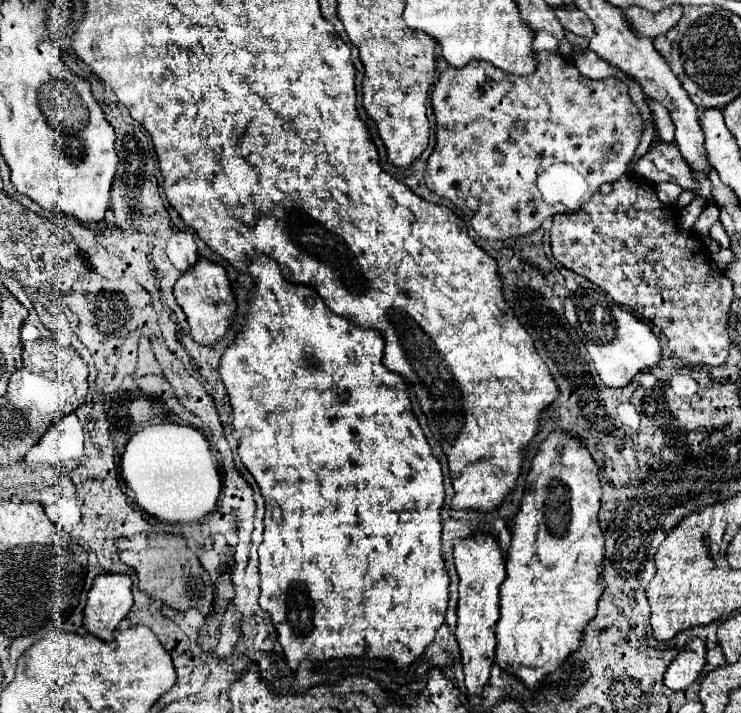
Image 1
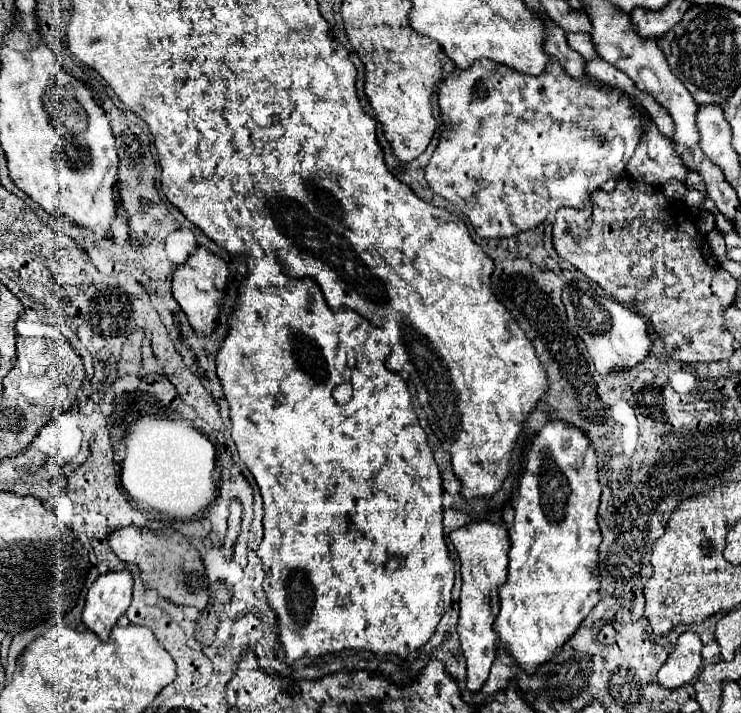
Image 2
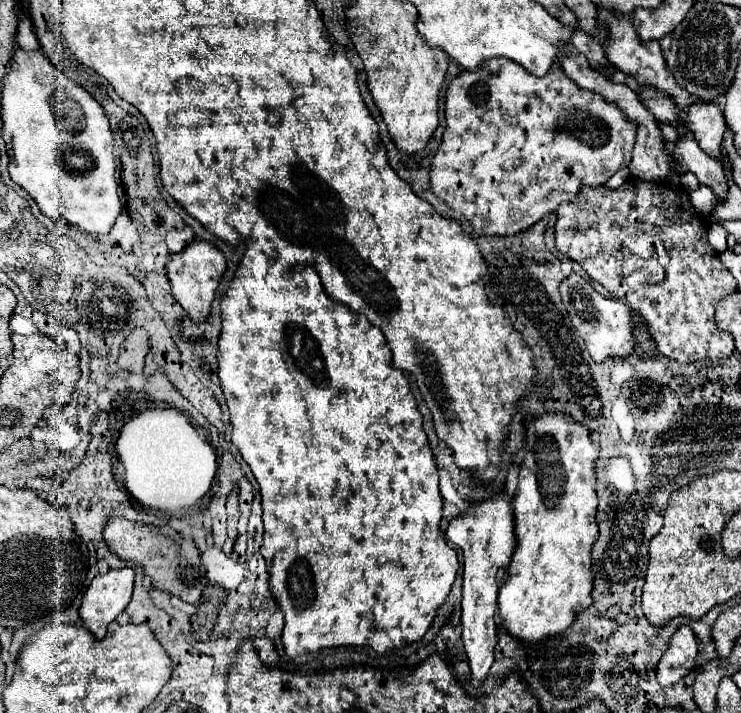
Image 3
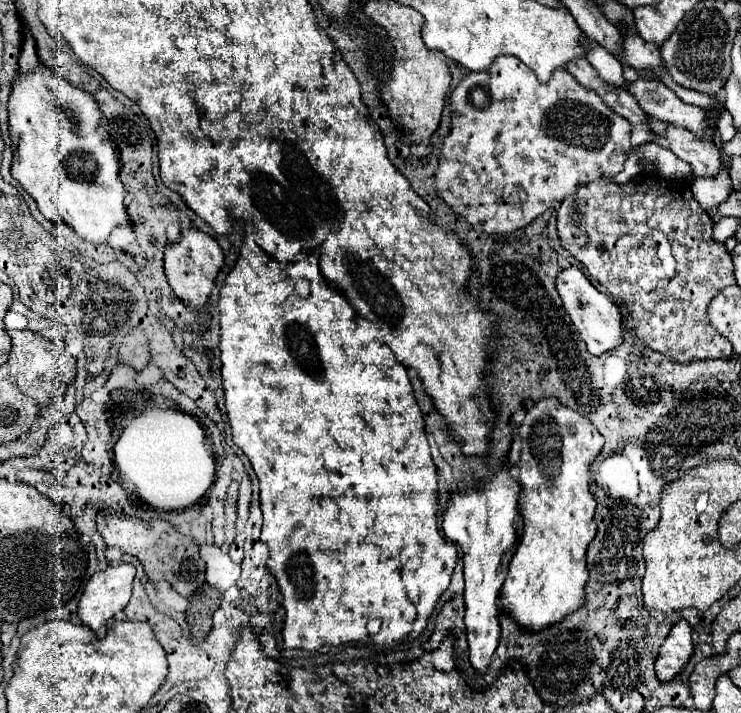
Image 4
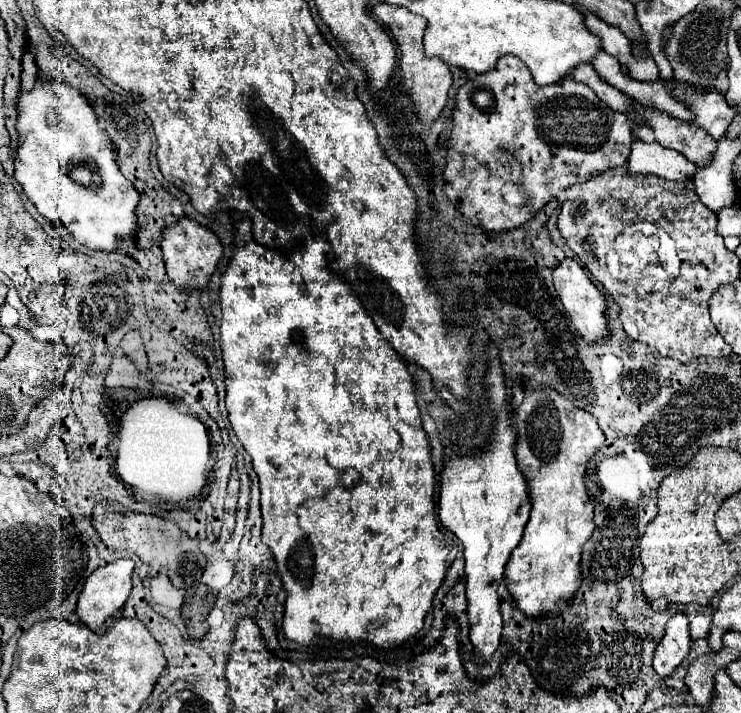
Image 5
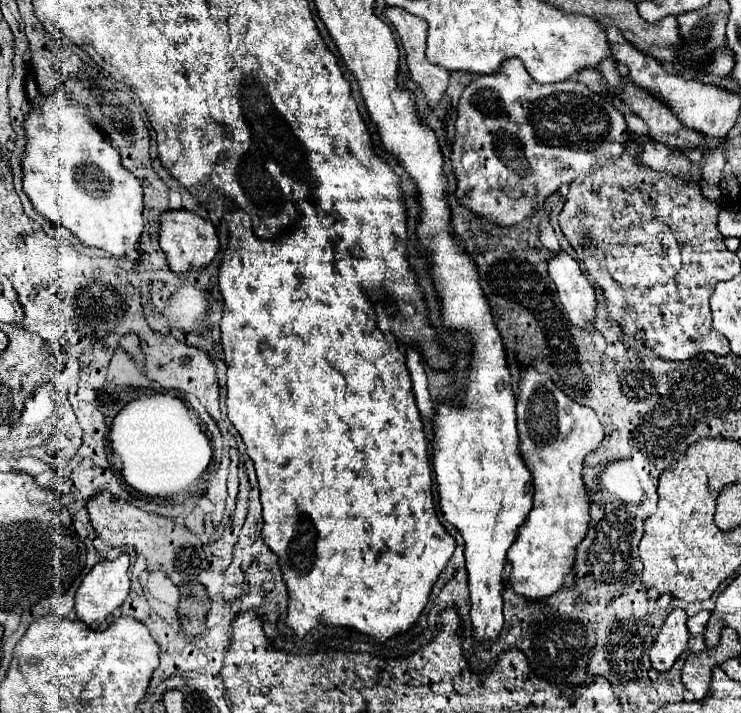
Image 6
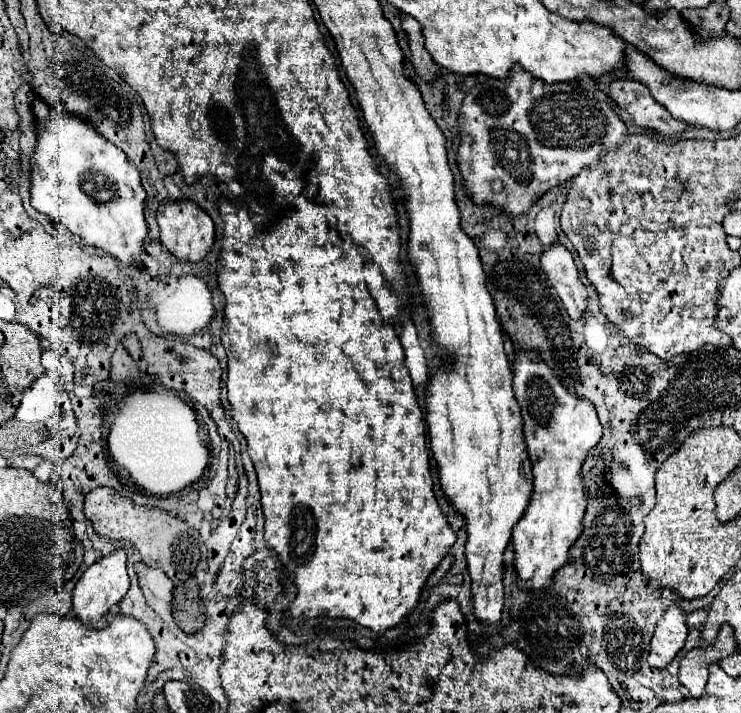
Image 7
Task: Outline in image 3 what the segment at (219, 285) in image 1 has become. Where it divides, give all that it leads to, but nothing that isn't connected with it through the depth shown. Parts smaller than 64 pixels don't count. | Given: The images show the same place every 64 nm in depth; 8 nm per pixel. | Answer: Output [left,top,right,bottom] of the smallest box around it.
[166,240,226,324]

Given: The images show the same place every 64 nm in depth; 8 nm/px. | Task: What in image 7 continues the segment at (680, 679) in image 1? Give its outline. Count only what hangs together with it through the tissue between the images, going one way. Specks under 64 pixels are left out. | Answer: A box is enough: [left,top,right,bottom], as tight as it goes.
[648,604,688,668]

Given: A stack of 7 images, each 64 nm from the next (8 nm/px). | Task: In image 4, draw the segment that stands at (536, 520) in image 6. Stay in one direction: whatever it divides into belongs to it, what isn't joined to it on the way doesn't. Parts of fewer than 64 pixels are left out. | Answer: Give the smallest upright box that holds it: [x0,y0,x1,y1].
[500,398,604,632]

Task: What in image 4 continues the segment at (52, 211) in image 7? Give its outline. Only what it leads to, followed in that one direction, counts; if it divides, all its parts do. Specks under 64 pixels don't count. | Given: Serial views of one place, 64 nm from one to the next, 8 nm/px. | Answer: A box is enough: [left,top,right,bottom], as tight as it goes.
[8,64,128,244]

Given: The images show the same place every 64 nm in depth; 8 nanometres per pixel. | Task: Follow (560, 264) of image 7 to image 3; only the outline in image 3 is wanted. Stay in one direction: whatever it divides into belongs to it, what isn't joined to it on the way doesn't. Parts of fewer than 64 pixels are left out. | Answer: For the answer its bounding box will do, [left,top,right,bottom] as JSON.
[560,274,636,364]

